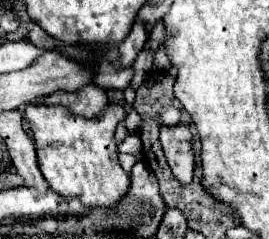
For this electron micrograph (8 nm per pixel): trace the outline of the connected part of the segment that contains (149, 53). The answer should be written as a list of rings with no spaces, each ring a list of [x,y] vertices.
[[[146,42],[146,46],[138,52],[138,58],[136,58],[136,62],[134,62],[134,80],[132,80],[132,88],[138,88],[142,82],[144,82],[144,78],[146,78],[146,72],[150,72],[150,68],[152,68],[152,62],[154,62],[154,50],[152,50],[152,46],[150,46],[150,42]]]

